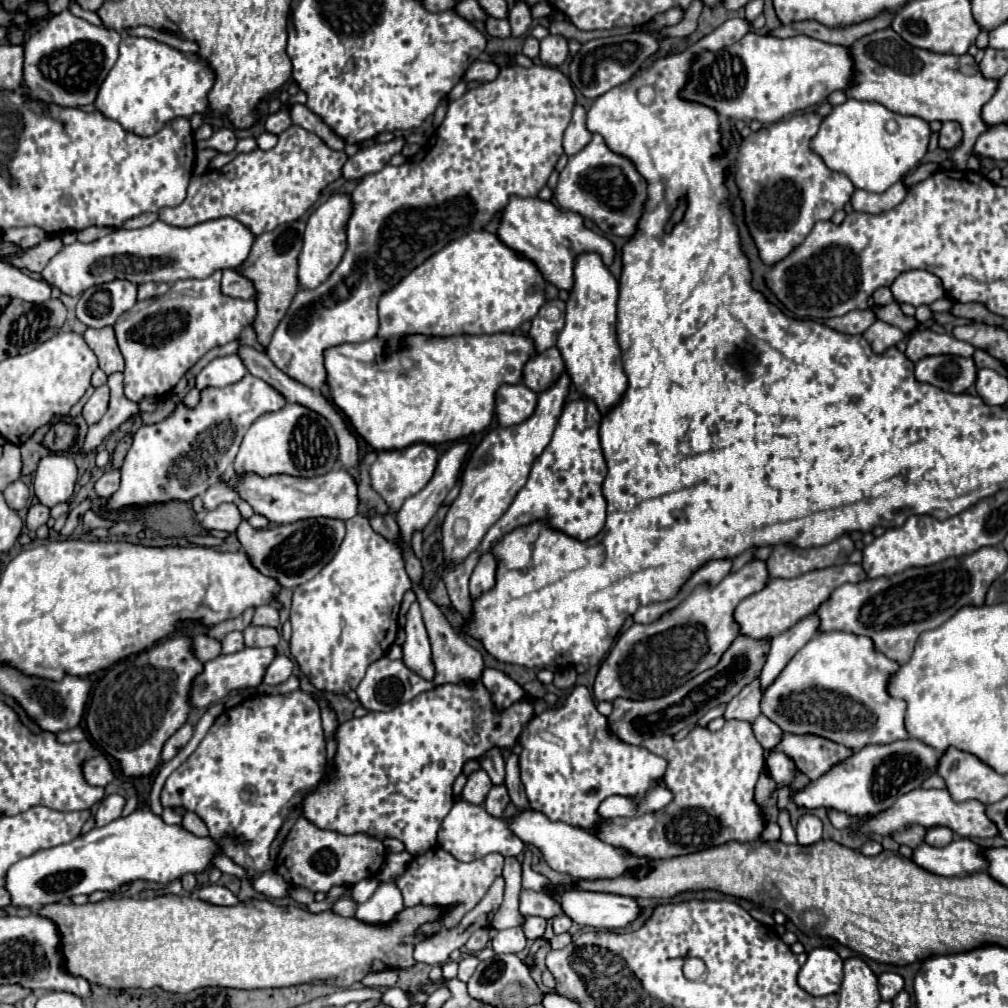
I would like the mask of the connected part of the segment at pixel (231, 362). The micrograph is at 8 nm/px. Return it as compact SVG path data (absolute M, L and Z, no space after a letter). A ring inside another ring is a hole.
M233 354L233 356L223 356L223 358L215 358L211 360L195 378L195 386L197 390L205 390L205 388L223 388L229 384L239 382L243 376L247 374L247 368L243 364L243 360Z

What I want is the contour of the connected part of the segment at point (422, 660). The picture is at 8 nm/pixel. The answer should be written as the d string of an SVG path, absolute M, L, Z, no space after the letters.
M413 602L407 610L407 622L405 622L405 644L403 644L403 662L409 670L417 672L425 680L433 680L435 668L431 660L431 646L427 638L427 630L423 626L421 608L419 602Z

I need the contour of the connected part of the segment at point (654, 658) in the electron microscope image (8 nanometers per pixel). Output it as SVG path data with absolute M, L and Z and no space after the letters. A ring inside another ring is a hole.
M749 560L737 572L727 574L719 584L697 586L675 610L663 614L659 620L651 624L635 622L633 628L619 636L609 656L603 660L595 678L595 700L659 698L713 668L739 636L735 634L735 606L743 598L759 592L767 582L765 560Z

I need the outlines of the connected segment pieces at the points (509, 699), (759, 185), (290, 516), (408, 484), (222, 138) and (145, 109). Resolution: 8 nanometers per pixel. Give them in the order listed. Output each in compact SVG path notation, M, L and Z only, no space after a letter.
M493 668L483 670L483 686L491 694L491 700L495 702L497 710L505 710L507 706L515 702L527 700L521 686L517 686L511 678L507 678L503 672L493 670Z
M813 112L793 114L775 124L763 126L741 140L737 154L737 190L743 202L745 224L757 246L759 258L773 266L799 246L815 222L829 220L849 202L855 186L845 174L837 174L811 152L809 140L817 134L821 116Z
M331 470L323 476L315 478L295 478L287 474L273 474L273 476L259 476L259 474L235 474L229 472L223 476L223 484L231 486L241 500L245 500L255 514L265 516L273 524L291 524L307 518L335 518L335 520L349 520L357 514L357 484L355 478L347 474L347 470Z
M413 444L403 450L379 452L377 460L373 462L373 466L369 470L371 488L385 500L385 504L389 506L389 512L395 516L399 512L399 508L403 506L403 502L409 496L417 494L431 480L437 460L439 460L439 452L435 448L431 448L429 444Z
M221 128L209 140L205 140L203 144L205 144L205 148L213 148L217 152L227 154L227 152L231 152L235 148L237 136L235 136L235 132L231 128Z
M125 36L119 44L119 58L99 88L95 106L103 116L119 122L127 132L147 138L147 136L157 134L167 122L171 122L175 118L189 118L195 112L203 114L209 108L207 96L209 96L213 82L215 82L215 72L197 54L183 54L153 38Z

